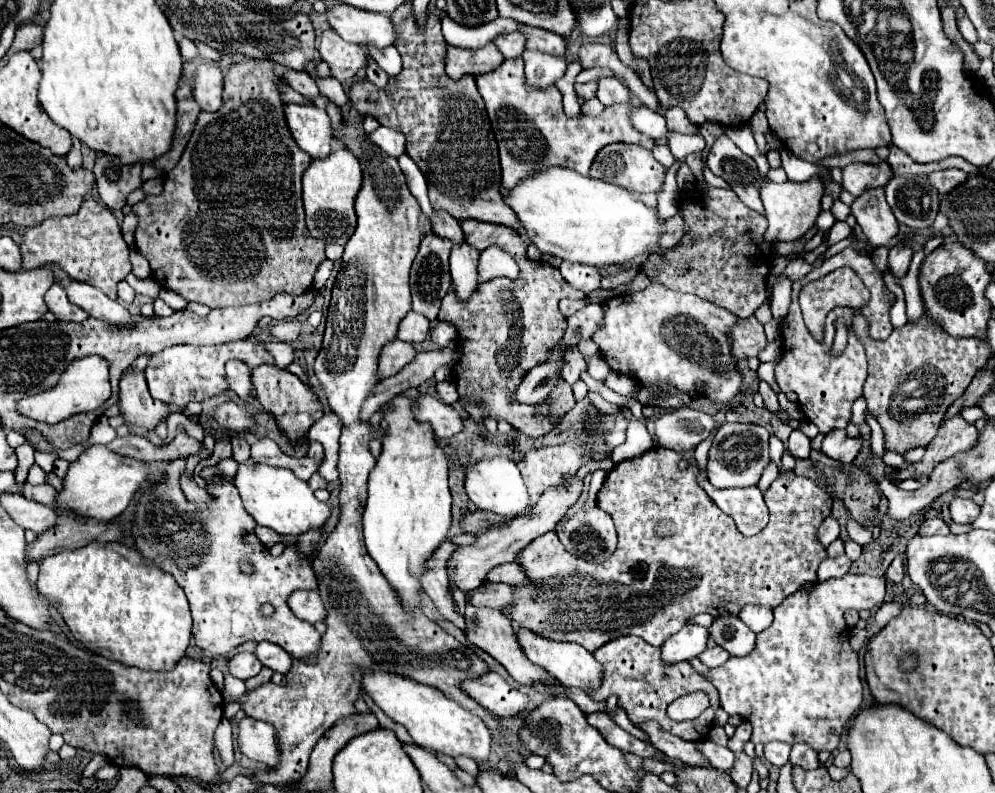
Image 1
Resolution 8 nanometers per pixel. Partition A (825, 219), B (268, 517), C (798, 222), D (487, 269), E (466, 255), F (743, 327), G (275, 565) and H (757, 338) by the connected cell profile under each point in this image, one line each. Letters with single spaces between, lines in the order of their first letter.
A
B
C
D
E
F H
G

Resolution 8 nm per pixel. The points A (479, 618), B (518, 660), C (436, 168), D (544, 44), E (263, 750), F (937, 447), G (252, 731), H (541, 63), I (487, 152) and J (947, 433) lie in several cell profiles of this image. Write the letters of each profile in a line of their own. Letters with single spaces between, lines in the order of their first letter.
A B
C I
D
E G
F J
H

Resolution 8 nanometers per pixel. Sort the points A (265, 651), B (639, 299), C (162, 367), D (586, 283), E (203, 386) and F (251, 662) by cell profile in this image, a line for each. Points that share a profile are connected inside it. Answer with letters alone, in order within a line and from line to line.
A
B
C E
D
F

